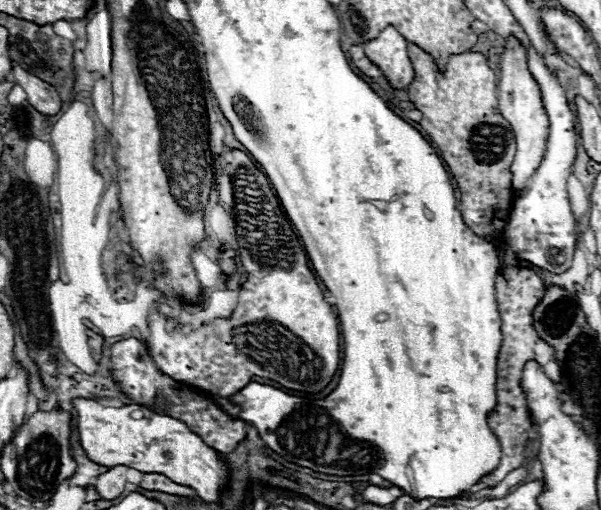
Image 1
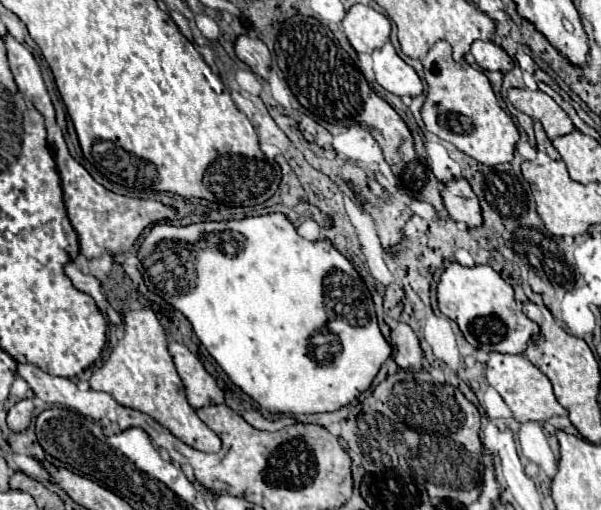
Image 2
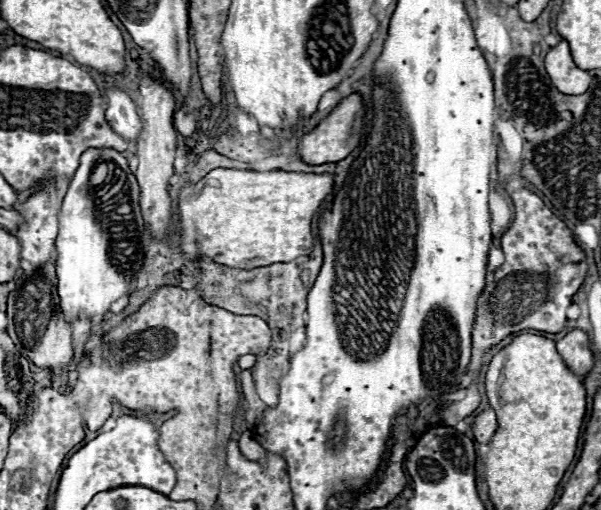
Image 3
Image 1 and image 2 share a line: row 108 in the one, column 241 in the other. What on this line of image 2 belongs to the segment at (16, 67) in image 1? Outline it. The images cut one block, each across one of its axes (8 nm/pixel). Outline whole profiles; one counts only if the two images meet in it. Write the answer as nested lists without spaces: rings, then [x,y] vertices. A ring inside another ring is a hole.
[[[240,36],[236,40],[236,54],[242,62],[246,62],[252,68],[254,74],[262,76],[264,80],[268,78],[272,57],[262,40],[250,38],[250,36]]]

